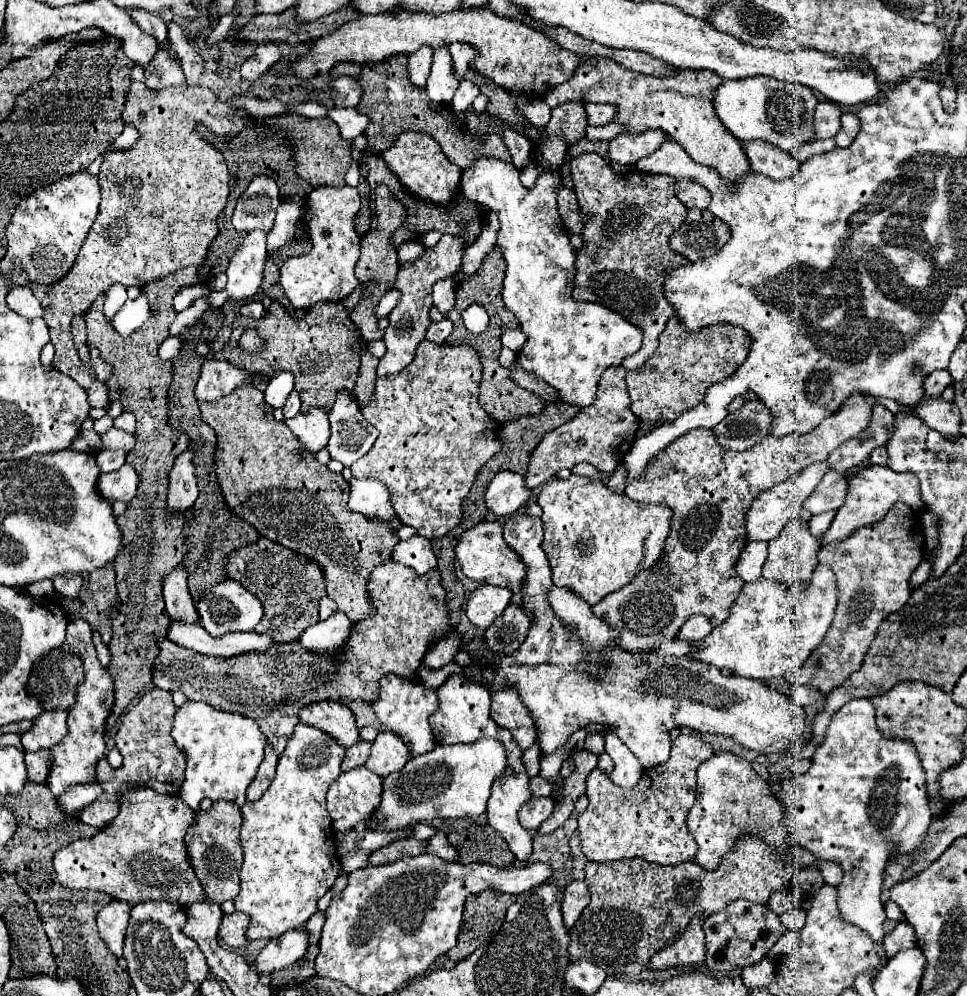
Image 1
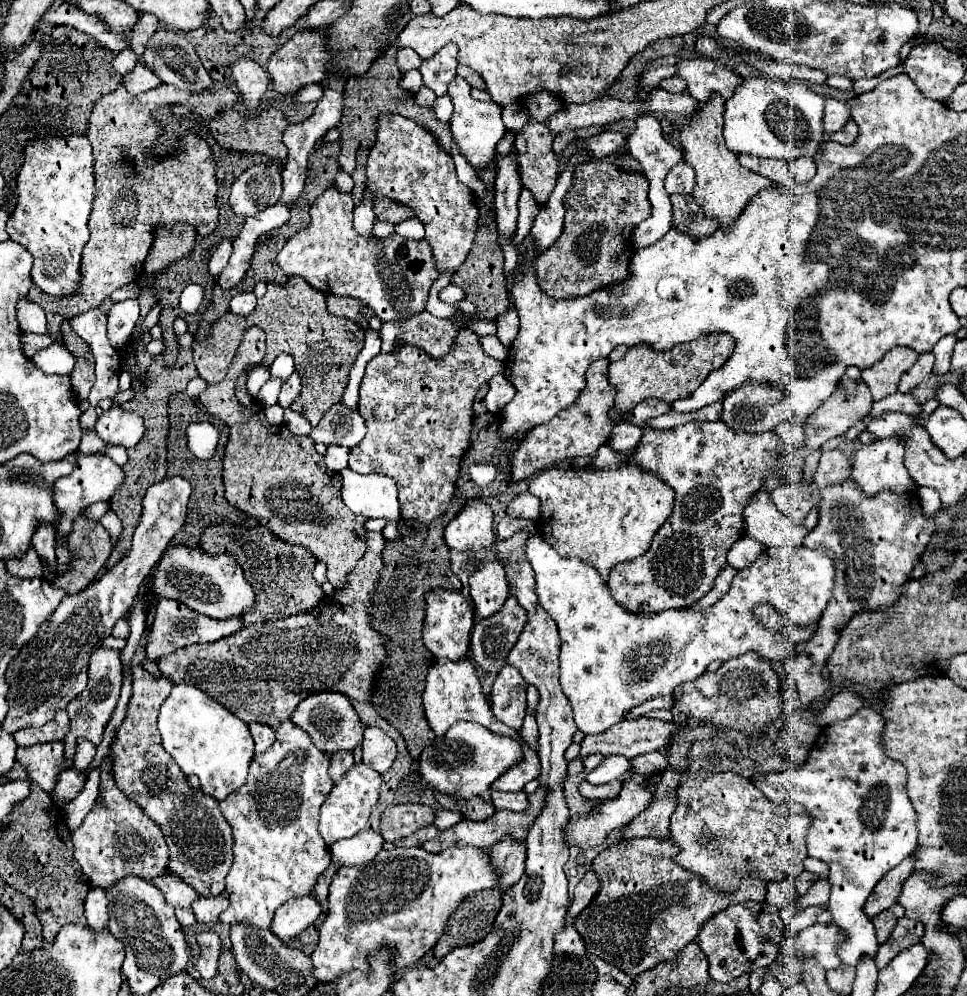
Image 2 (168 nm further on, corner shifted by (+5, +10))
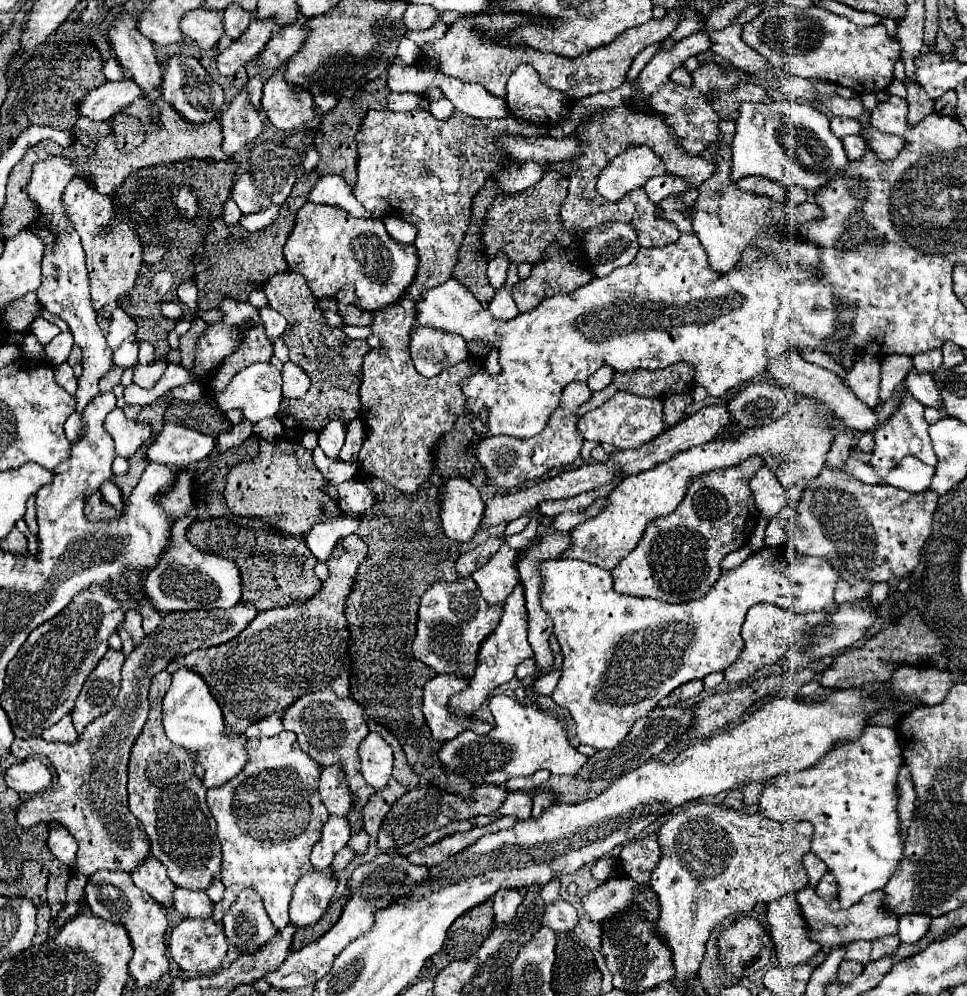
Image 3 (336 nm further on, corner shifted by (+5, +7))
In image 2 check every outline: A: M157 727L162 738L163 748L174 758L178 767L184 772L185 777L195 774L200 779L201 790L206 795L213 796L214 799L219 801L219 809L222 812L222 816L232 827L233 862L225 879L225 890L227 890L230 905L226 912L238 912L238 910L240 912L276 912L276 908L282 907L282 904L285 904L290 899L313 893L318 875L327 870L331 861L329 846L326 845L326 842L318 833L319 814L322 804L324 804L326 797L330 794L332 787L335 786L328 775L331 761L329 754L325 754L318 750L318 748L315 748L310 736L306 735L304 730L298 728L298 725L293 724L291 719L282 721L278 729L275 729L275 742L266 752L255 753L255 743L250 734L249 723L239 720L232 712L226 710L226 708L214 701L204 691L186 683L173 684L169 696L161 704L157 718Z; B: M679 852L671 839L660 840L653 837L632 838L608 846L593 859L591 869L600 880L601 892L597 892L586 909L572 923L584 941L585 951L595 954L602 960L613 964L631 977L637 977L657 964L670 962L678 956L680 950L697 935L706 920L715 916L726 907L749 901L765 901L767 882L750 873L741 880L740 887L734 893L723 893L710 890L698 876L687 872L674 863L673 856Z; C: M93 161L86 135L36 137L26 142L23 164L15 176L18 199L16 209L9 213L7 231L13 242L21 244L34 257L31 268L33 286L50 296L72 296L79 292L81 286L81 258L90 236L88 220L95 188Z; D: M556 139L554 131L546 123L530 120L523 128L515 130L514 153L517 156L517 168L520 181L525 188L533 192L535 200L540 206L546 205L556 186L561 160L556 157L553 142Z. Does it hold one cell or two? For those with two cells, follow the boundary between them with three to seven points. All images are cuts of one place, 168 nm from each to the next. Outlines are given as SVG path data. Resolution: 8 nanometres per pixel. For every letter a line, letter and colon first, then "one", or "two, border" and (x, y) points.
A: two, border (254, 752), (244, 783), (219, 801)
B: one
C: one
D: one

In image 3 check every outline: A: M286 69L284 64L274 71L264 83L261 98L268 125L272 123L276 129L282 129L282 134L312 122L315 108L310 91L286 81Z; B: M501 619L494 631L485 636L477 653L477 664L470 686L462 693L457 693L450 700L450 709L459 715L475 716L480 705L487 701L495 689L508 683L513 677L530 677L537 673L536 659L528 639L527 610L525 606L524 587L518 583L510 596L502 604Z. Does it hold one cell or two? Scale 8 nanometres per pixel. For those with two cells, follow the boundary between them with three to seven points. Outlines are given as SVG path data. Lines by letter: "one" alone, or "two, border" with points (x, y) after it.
A: one
B: two, border (532, 658), (525, 658), (517, 666), (514, 672), (515, 676)

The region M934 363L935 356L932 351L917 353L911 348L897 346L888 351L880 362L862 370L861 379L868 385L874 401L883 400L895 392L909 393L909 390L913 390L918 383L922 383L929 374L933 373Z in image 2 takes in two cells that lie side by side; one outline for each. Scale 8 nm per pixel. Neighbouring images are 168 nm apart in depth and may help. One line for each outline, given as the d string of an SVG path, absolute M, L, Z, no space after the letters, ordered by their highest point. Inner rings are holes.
M897 346L888 351L880 362L861 371L861 379L868 385L874 401L883 400L897 392L902 374L912 368L918 355L911 348Z
M932 351L919 353L912 368L902 374L897 392L909 393L909 390L913 390L918 383L922 383L929 374L933 373L934 363L935 356Z

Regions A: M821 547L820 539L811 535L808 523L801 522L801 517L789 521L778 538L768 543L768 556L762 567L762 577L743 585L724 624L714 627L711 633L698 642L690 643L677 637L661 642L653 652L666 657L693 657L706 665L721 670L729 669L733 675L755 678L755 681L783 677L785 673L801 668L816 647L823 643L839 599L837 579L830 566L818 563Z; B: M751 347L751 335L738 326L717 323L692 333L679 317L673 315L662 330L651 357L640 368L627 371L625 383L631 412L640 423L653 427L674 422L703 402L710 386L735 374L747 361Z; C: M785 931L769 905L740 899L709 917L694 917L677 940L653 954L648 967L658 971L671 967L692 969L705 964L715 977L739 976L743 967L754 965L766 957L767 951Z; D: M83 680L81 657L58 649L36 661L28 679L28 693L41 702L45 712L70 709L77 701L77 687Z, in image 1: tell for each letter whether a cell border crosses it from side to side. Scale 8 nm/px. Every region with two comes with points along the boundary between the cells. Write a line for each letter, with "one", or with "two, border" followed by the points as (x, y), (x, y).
A: two, border (817, 562), (810, 582), (802, 591), (761, 577)
B: one
C: two, border (705, 917), (701, 925), (704, 934), (704, 963)
D: one

